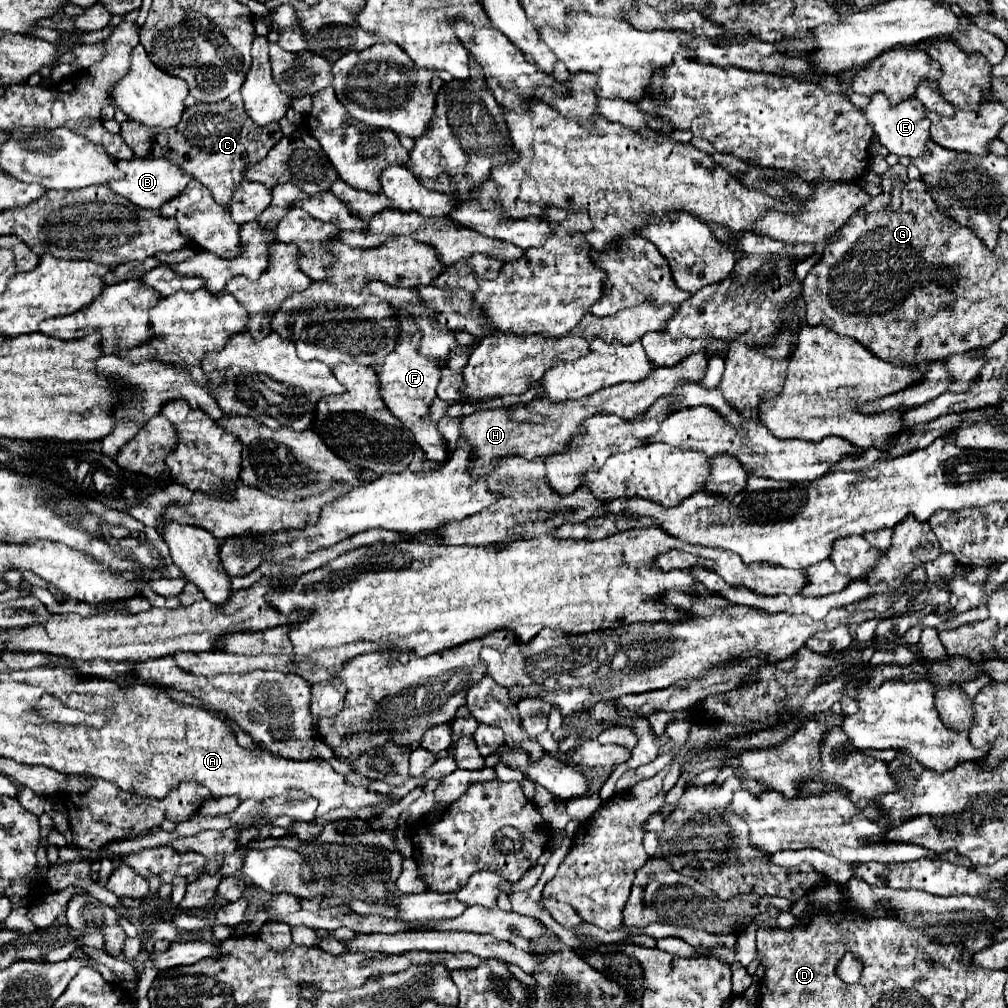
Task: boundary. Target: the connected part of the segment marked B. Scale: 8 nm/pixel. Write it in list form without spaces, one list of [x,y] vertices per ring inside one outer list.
[[[134,158],[134,160],[118,160],[118,168],[126,172],[126,178],[112,180],[108,186],[116,190],[116,194],[132,200],[140,208],[158,210],[166,200],[172,200],[186,188],[186,184],[192,180],[190,174],[182,172],[176,164],[170,164],[166,158]]]

